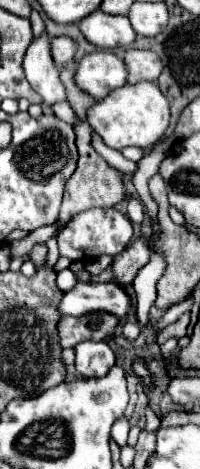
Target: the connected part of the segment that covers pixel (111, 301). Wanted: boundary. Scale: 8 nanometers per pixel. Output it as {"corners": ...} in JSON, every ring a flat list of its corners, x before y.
{"corners":[[78,280,78,285,64,293,58,311,62,315,88,315,96,311,104,311,110,315,116,315,118,319,124,319,126,309,134,303,134,297,128,295,120,285,108,281,108,283,92,283]]}

